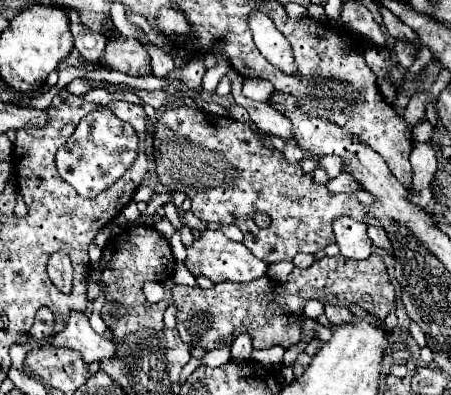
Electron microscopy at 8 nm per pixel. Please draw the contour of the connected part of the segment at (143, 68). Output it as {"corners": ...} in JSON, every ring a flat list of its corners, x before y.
{"corners":[[115,35,113,39,107,39,101,63,105,69,121,71,127,75,151,75,151,57,145,51,145,47,131,37]]}

